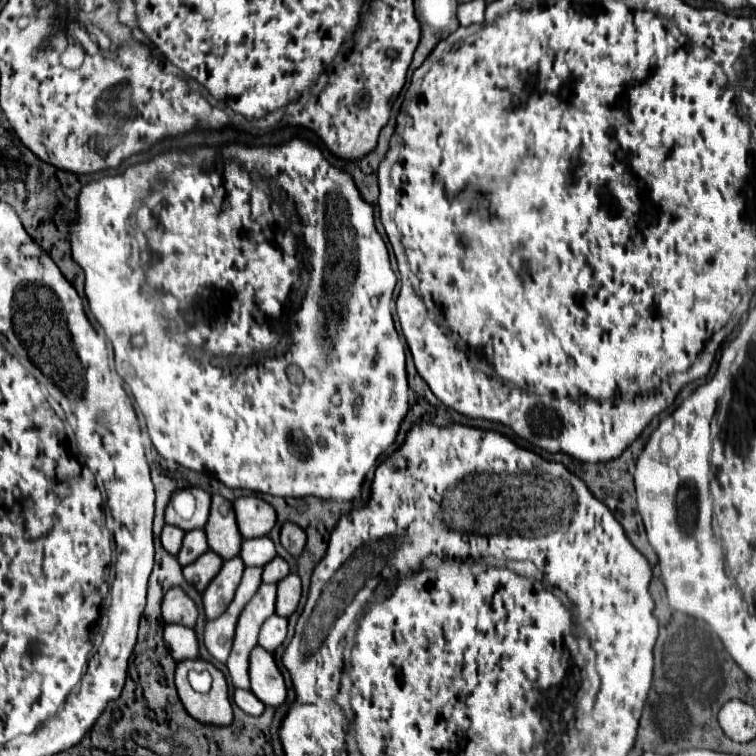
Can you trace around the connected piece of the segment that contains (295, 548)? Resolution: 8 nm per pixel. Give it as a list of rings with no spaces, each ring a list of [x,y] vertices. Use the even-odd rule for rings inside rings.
[[[284,523],[280,531],[280,541],[288,553],[292,553],[294,557],[300,557],[306,547],[306,533],[296,523]]]

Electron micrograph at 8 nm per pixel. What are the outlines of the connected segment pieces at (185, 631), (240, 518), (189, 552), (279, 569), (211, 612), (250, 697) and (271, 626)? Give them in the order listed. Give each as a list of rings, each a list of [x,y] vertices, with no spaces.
[[[166,625],[164,627],[164,641],[168,645],[168,651],[176,661],[184,659],[198,659],[198,637],[196,631],[184,625]]]
[[[258,497],[236,499],[234,511],[236,511],[236,521],[244,539],[268,535],[276,523],[274,507]]]
[[[194,529],[194,531],[186,533],[182,549],[178,553],[178,561],[180,561],[182,567],[186,567],[186,565],[190,565],[192,561],[196,561],[206,551],[208,551],[208,545],[206,545],[206,533],[204,533],[204,529]]]
[[[274,557],[268,565],[264,565],[262,581],[264,581],[264,583],[278,583],[278,581],[282,581],[288,573],[290,573],[288,563],[286,563],[282,557]]]
[[[240,557],[224,561],[220,573],[212,579],[208,589],[202,593],[208,619],[220,617],[224,613],[226,605],[230,605],[230,601],[234,597],[234,589],[238,589],[238,581],[242,579],[242,573],[244,573],[244,565],[242,565]]]
[[[236,689],[236,691],[234,691],[234,703],[236,703],[244,713],[254,715],[254,717],[262,715],[264,709],[266,709],[266,705],[262,705],[262,701],[258,701],[258,699],[254,697],[254,693],[244,691],[244,689]]]
[[[272,615],[270,619],[264,621],[260,637],[258,637],[258,643],[264,649],[274,651],[276,647],[280,647],[284,643],[284,639],[286,639],[286,627],[288,627],[288,619],[286,617]]]

